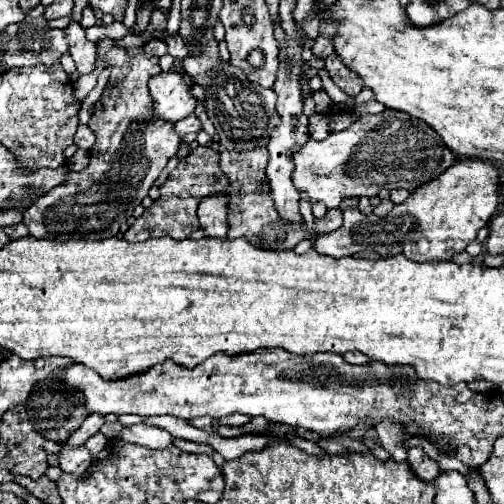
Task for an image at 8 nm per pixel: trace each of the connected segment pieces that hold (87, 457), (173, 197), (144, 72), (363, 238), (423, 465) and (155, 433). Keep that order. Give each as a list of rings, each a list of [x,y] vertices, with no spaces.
[[[85,446],[83,448],[61,448],[59,468],[63,472],[79,476],[81,472],[85,472],[89,468],[89,464],[91,464],[91,454]]]
[[[199,146],[191,150],[189,158],[179,162],[179,166],[169,174],[165,184],[159,188],[161,198],[155,200],[133,224],[133,228],[127,232],[129,242],[143,242],[147,238],[159,238],[159,236],[171,236],[173,240],[189,238],[191,232],[199,228],[197,220],[197,206],[205,196],[213,194],[225,194],[229,198],[229,180],[219,168],[219,152],[207,146]]]
[[[113,40],[97,42],[97,54],[111,68],[111,78],[99,98],[103,110],[93,110],[89,120],[89,128],[97,136],[95,146],[89,150],[89,166],[81,172],[69,172],[65,184],[53,188],[25,210],[23,222],[35,238],[67,242],[115,236],[179,150],[181,136],[173,132],[173,124],[153,116],[153,98],[147,90],[149,78],[161,72],[159,58],[153,54],[129,56]]]
[[[459,160],[457,164],[453,164],[453,168],[443,172],[437,180],[423,184],[405,202],[395,204],[395,208],[383,218],[375,214],[365,216],[357,208],[343,210],[343,226],[335,232],[317,236],[313,248],[319,254],[331,256],[331,258],[353,256],[353,254],[363,252],[365,248],[371,248],[379,252],[383,258],[393,256],[393,254],[407,254],[415,262],[451,260],[455,254],[465,252],[465,246],[477,238],[477,232],[483,226],[487,226],[487,222],[497,210],[497,204],[499,204],[499,168],[495,168],[489,162],[481,162],[481,160]]]
[[[411,448],[411,450],[409,450],[409,458],[407,458],[407,462],[411,464],[413,472],[415,472],[417,476],[421,476],[421,480],[433,482],[435,476],[441,474],[439,464],[437,464],[435,460],[431,460],[431,458],[423,452],[423,448]]]
[[[147,424],[129,426],[119,434],[119,438],[145,446],[145,448],[165,448],[167,446],[167,430],[157,428],[157,426],[147,426]]]

